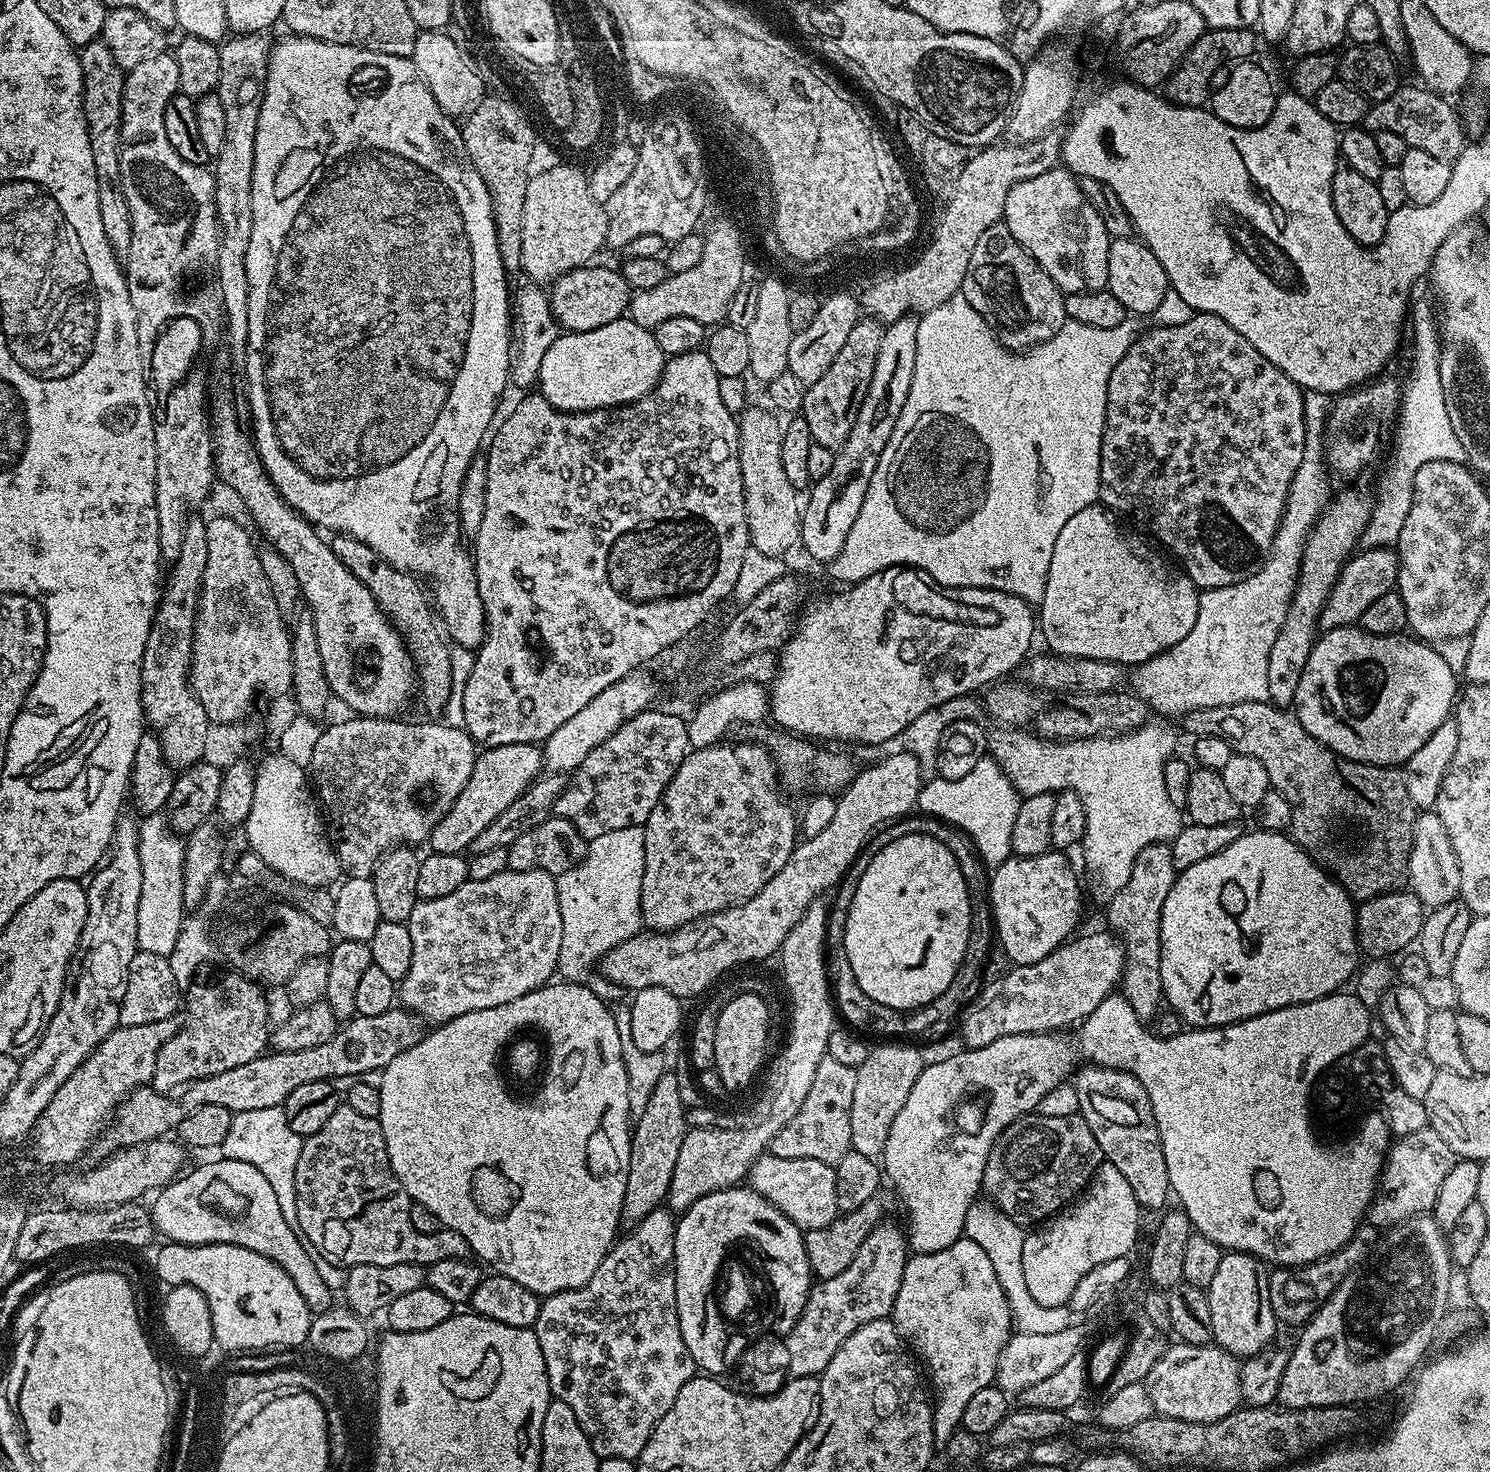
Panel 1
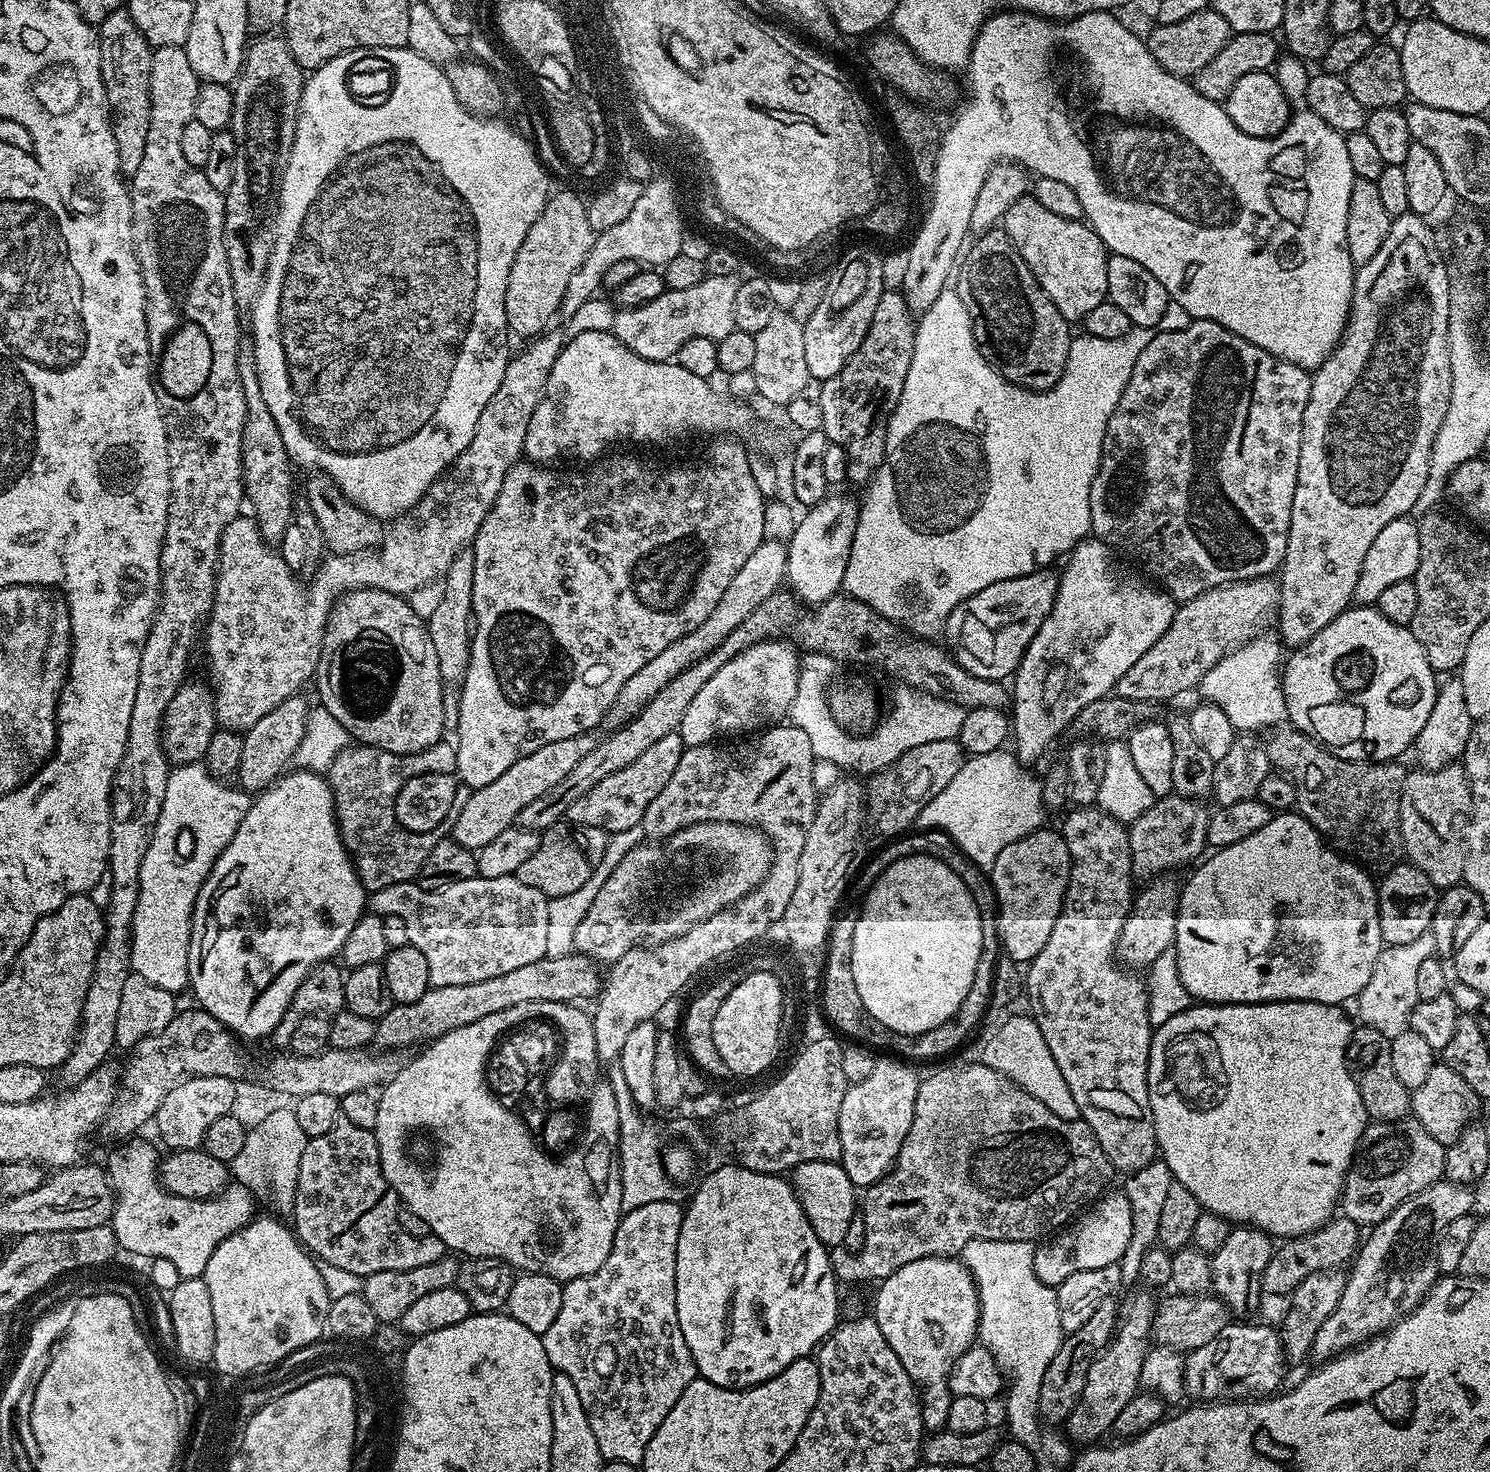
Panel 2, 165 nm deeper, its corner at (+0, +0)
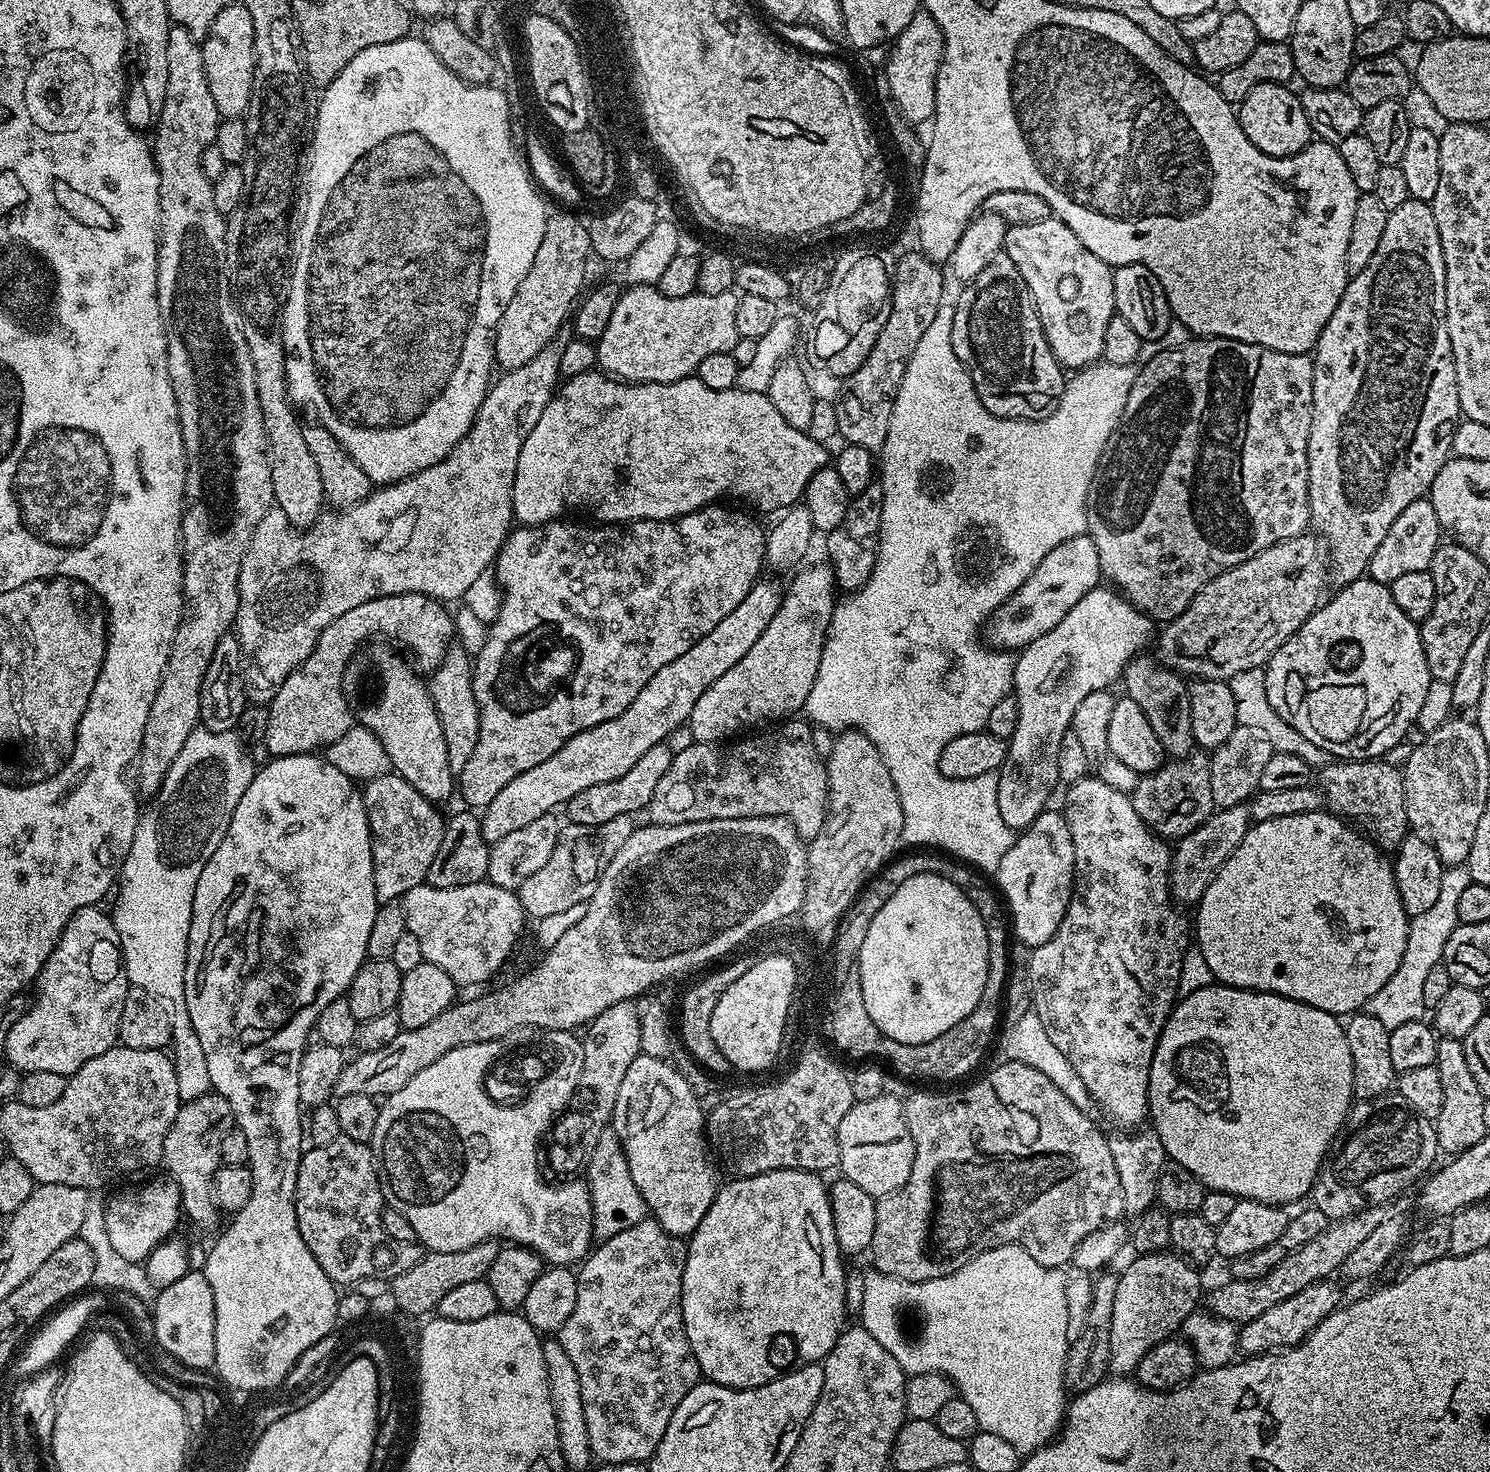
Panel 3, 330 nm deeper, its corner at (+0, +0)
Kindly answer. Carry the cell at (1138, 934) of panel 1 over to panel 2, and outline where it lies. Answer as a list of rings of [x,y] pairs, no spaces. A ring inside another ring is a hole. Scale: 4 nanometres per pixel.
[[[1185,796],[1159,797],[1138,819],[1131,821],[1128,828],[1128,841],[1130,842],[1130,854],[1132,855],[1132,875],[1140,878],[1155,878],[1165,874],[1175,873],[1175,868],[1180,868],[1183,864],[1188,864],[1191,860],[1201,859],[1200,851],[1205,851],[1208,843],[1208,818],[1209,809],[1204,809],[1205,805],[1199,800],[1187,800]]]

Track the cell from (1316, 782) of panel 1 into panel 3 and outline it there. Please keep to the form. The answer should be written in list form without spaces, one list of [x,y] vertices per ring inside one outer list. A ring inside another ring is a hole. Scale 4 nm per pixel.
[[[1384,758],[1340,760],[1328,762],[1332,764],[1325,763],[1318,772],[1318,787],[1324,794],[1327,811],[1347,820],[1381,850],[1399,848],[1400,843],[1410,835],[1406,818],[1404,773],[1397,765],[1395,768],[1388,762]]]

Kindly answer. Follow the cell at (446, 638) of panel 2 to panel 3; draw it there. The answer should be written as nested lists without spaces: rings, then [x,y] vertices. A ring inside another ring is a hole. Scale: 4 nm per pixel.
[[[462,646],[451,647],[443,662],[431,673],[428,685],[439,722],[442,723],[443,738],[446,739],[447,766],[458,776],[474,754],[480,733],[480,707],[473,690],[472,670],[474,664],[468,650]]]

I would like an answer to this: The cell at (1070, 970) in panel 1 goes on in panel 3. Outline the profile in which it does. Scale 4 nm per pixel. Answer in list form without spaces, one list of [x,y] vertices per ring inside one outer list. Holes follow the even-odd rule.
[[[1247,803],[1230,806],[1229,808],[1216,808],[1198,830],[1181,836],[1175,841],[1172,854],[1172,869],[1168,871],[1168,887],[1172,899],[1177,905],[1195,906],[1199,904],[1202,894],[1210,886],[1210,882],[1218,874],[1218,870],[1238,850],[1242,838],[1246,838],[1250,827],[1250,817]]]

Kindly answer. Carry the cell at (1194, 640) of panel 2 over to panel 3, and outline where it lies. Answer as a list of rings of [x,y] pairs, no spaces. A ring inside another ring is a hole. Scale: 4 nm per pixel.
[[[1305,534],[1303,536],[1295,536],[1294,538],[1286,538],[1266,550],[1254,554],[1254,558],[1250,558],[1246,562],[1242,562],[1238,566],[1234,566],[1230,570],[1218,574],[1218,578],[1214,578],[1208,583],[1208,585],[1192,599],[1190,606],[1186,606],[1186,610],[1182,614],[1178,614],[1178,618],[1167,621],[1167,623],[1163,625],[1164,633],[1160,636],[1160,653],[1158,653],[1158,659],[1164,667],[1180,673],[1180,675],[1185,678],[1195,678],[1197,680],[1222,680],[1228,682],[1231,681],[1234,674],[1238,674],[1242,670],[1264,668],[1269,658],[1271,658],[1271,656],[1310,619],[1312,613],[1320,607],[1322,603],[1322,597],[1320,597],[1320,595],[1324,592],[1324,580],[1326,584],[1329,576],[1330,568],[1326,563],[1326,556],[1322,551],[1321,541],[1317,539],[1315,535]]]

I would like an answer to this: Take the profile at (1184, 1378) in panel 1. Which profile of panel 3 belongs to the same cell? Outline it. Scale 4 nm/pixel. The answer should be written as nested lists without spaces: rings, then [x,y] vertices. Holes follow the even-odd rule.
[[[1329,1278],[1314,1282],[1306,1286],[1306,1290],[1294,1294],[1294,1298],[1286,1298],[1286,1302],[1278,1302],[1278,1306],[1266,1310],[1266,1314],[1243,1325],[1238,1332],[1239,1351],[1248,1356],[1259,1356],[1265,1352],[1293,1348],[1294,1345],[1301,1344],[1331,1312],[1341,1307],[1340,1288],[1334,1281],[1335,1279]]]

